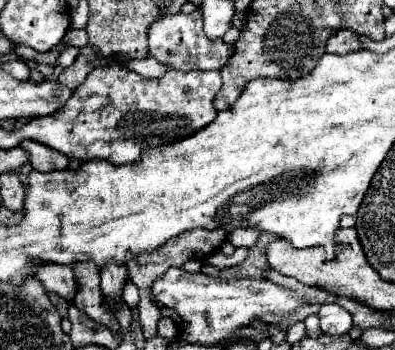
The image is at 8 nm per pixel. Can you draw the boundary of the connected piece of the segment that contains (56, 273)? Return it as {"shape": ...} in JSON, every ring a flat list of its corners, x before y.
{"shape":[[46,264,46,268,38,268,38,276,36,276,48,292,54,292,62,298,72,300,78,292,78,284,76,284,76,276,74,270,70,266,60,266,60,264]]}

